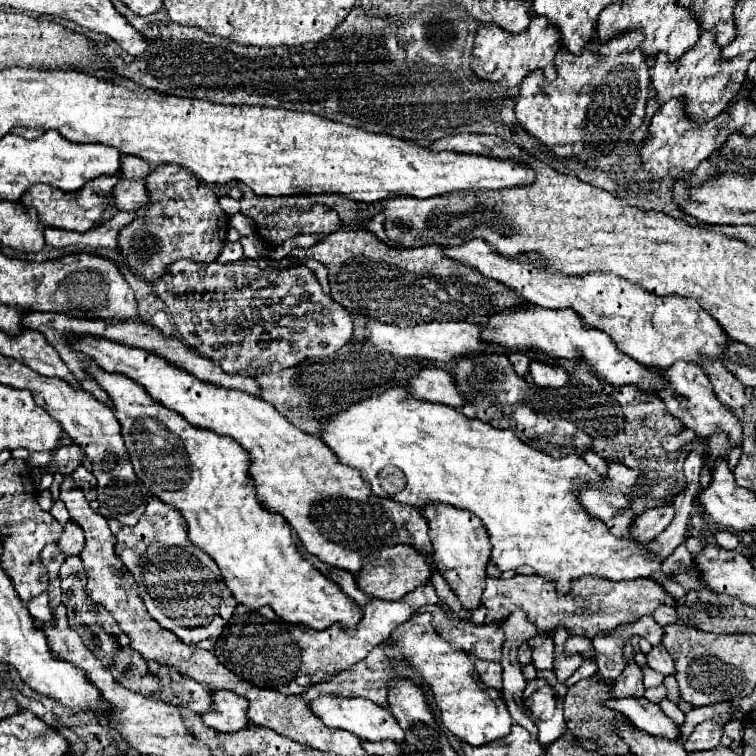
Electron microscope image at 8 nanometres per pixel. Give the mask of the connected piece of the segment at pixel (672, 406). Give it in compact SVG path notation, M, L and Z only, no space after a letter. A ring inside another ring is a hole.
M675 362L675 366L667 368L659 376L667 378L667 390L661 390L659 398L665 402L667 412L671 412L675 418L679 418L685 428L695 430L699 436L711 436L717 428L721 428L721 430L725 430L729 434L729 444L731 446L737 446L741 442L743 434L741 434L739 420L731 414L729 408L725 408L717 400L709 378L705 376L705 372L701 370L699 364L695 364L695 362ZM679 396L687 398L687 406L679 406L679 400L677 400Z

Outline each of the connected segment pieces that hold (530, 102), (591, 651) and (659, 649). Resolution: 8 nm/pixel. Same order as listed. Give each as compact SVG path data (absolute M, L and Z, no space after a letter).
M633 30L631 34L619 34L619 38L611 38L611 42L589 42L579 56L561 48L555 58L557 80L543 82L543 74L539 74L539 70L523 80L515 106L519 124L531 136L539 138L557 158L577 156L579 160L589 160L607 154L617 146L625 146L633 130L637 130L643 122L645 102L649 96L649 66L645 54L639 50L641 40L643 34L635 34Z
M569 634L567 642L565 642L565 654L577 654L583 660L595 660L595 648L593 642L589 638L577 636L577 634Z
M655 644L655 646L645 654L645 658L647 658L647 664L649 664L653 670L661 672L663 676L673 674L673 670L675 670L673 658L669 656L669 652L667 652L661 644Z

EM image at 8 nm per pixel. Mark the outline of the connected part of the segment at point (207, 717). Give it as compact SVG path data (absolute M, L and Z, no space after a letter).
M211 690L213 708L203 712L203 722L219 732L237 732L249 726L247 700L231 690Z

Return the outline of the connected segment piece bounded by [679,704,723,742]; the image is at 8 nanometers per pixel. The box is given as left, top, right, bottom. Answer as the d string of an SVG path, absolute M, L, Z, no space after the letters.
M713 704L713 706L705 706L705 708L693 708L691 712L687 712L685 716L685 722L683 726L679 726L679 732L681 732L681 742L685 742L689 738L689 734L695 730L697 724L713 718L713 716L719 716L723 712L723 706L719 704Z

